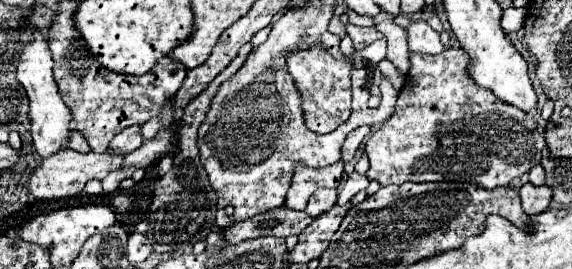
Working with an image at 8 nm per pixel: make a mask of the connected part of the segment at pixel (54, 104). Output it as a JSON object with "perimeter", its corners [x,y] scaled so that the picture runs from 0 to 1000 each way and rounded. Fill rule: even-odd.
{"perimeter":[[[59,115],[49,167],[42,167],[35,212],[31,212],[31,257],[28,257],[28,294],[38,309],[38,323],[45,331],[45,353],[52,368],[52,502],[59,517],[59,554],[66,561],[70,584],[84,584],[91,569],[101,569],[105,554],[112,554],[112,532],[119,524],[119,494],[122,494],[122,405],[112,390],[94,286],[91,286],[91,212],[87,212],[87,182],[84,182],[84,152],[77,145],[77,130],[70,115]]]}

